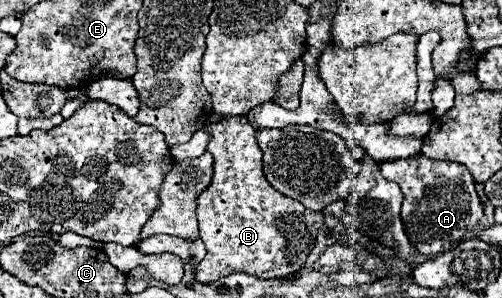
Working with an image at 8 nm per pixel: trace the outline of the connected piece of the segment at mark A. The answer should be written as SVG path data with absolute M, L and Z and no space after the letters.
M420 155L406 161L388 161L388 165L380 165L380 169L388 181L398 183L402 189L404 231L424 257L436 257L450 251L464 237L472 235L484 217L484 205L476 193L476 183L460 163L432 161L426 155Z

